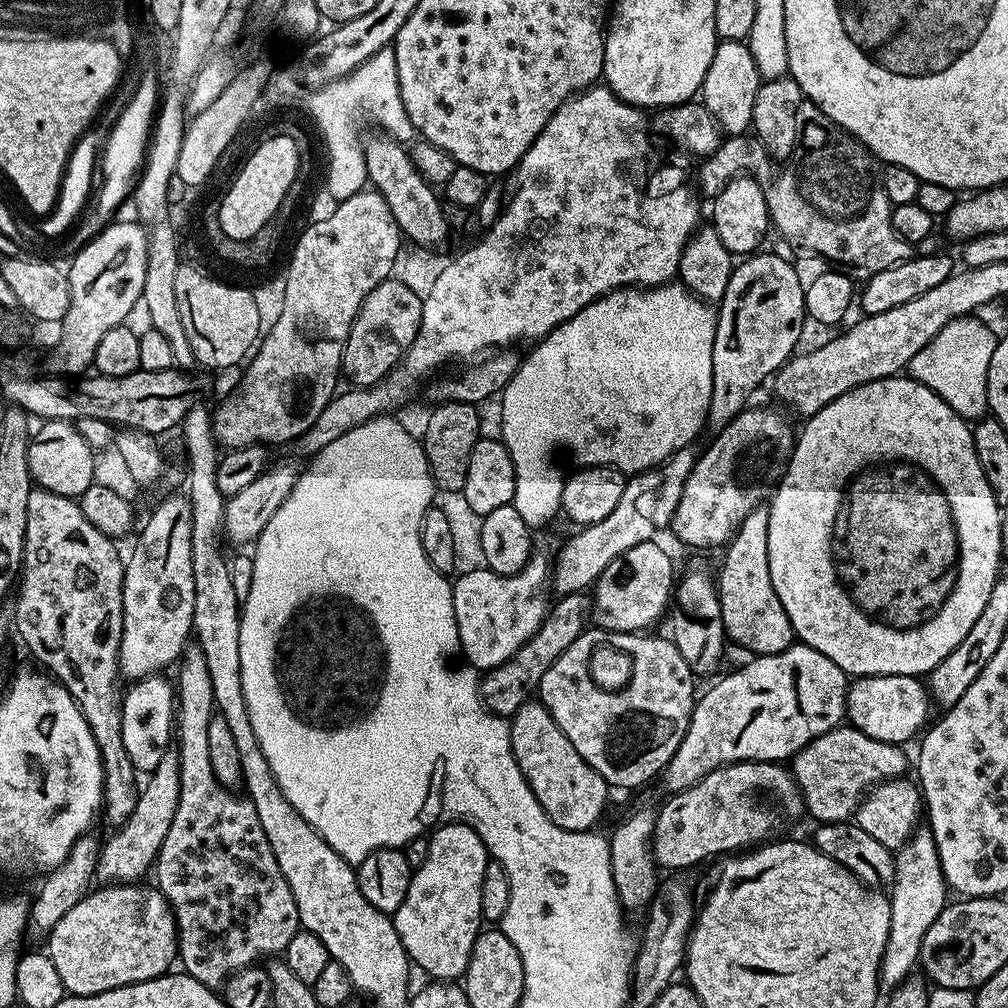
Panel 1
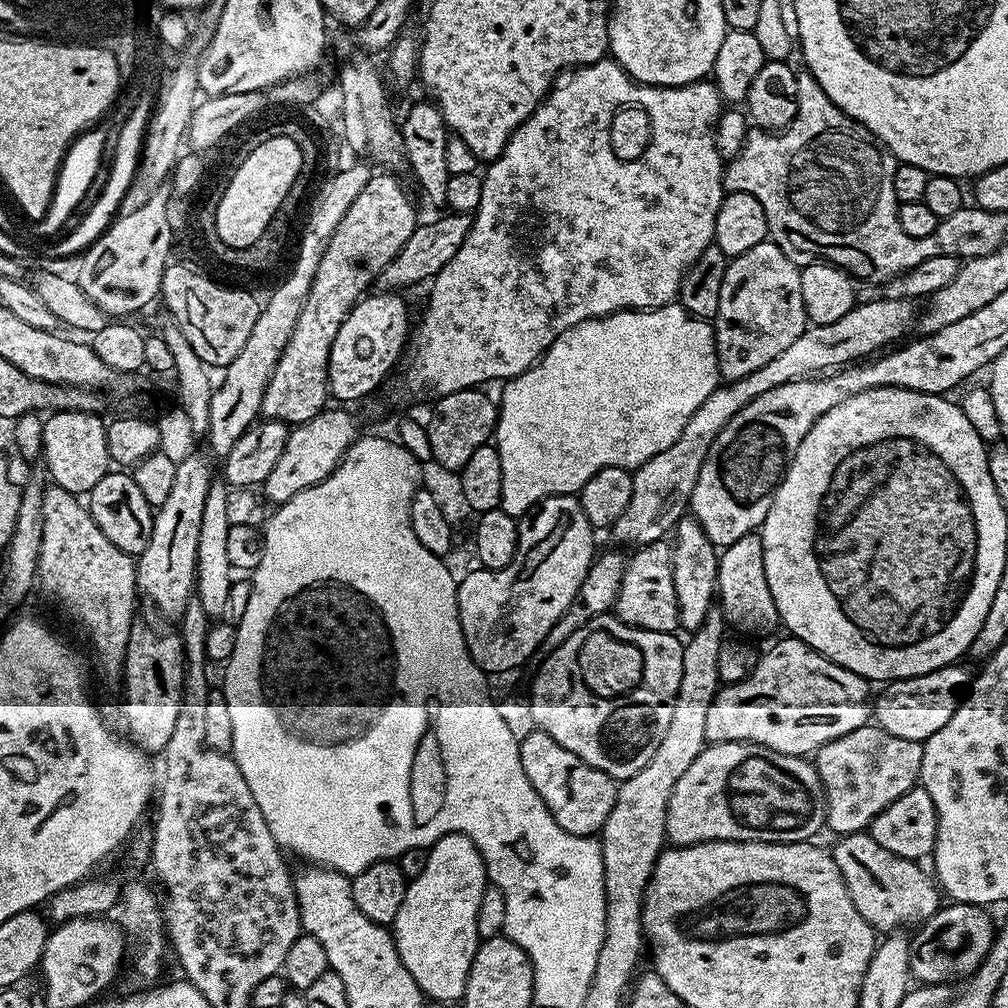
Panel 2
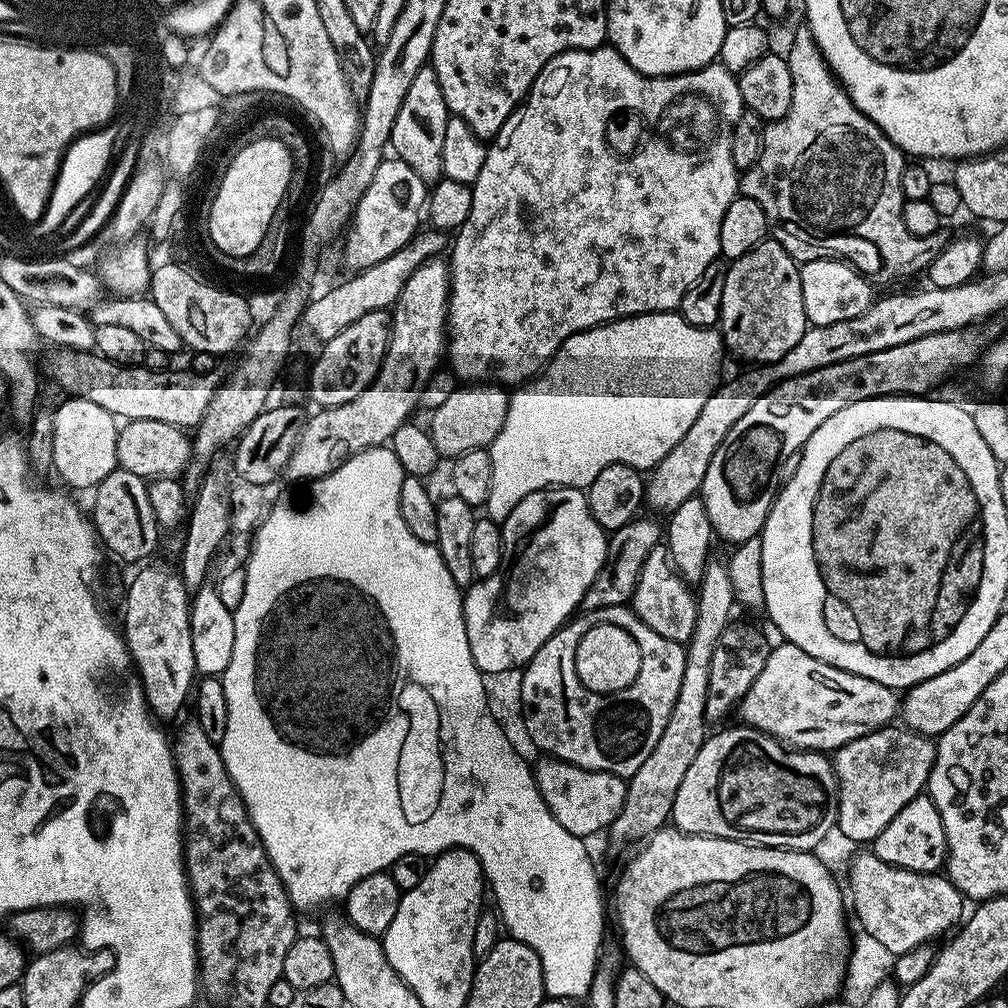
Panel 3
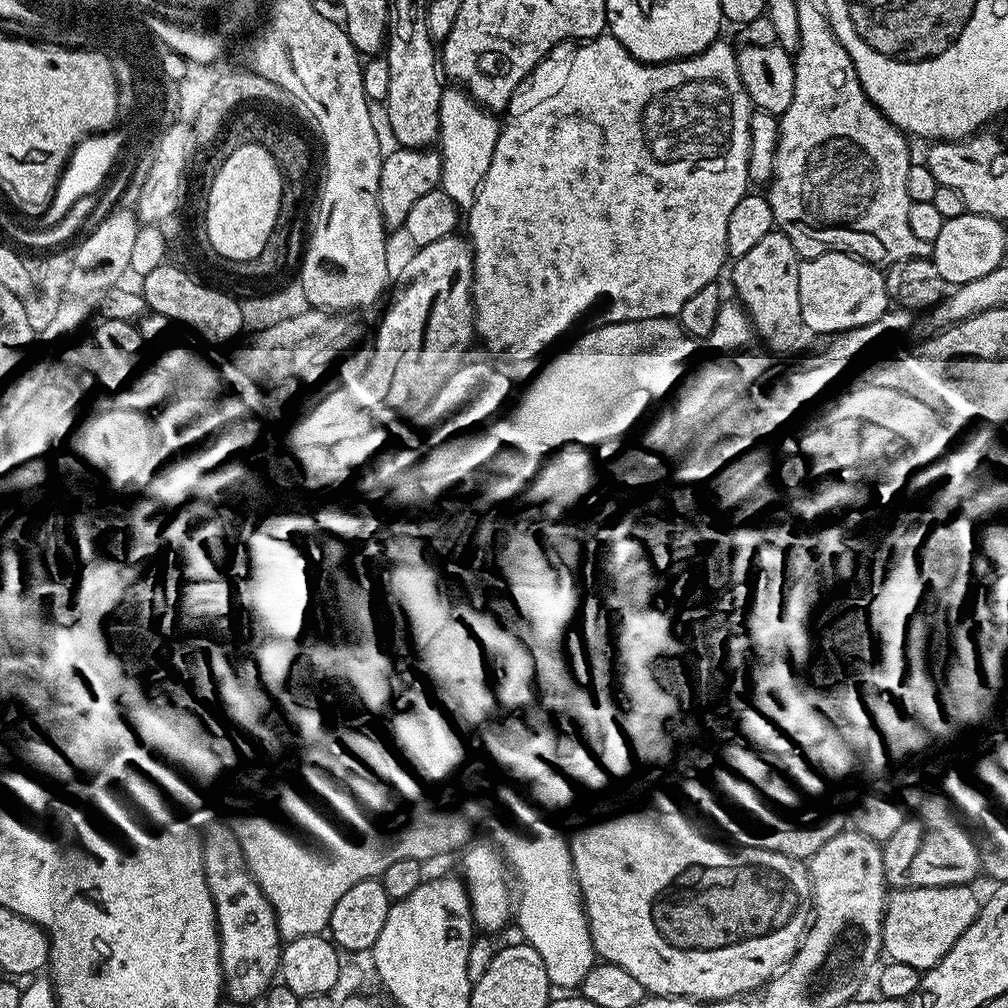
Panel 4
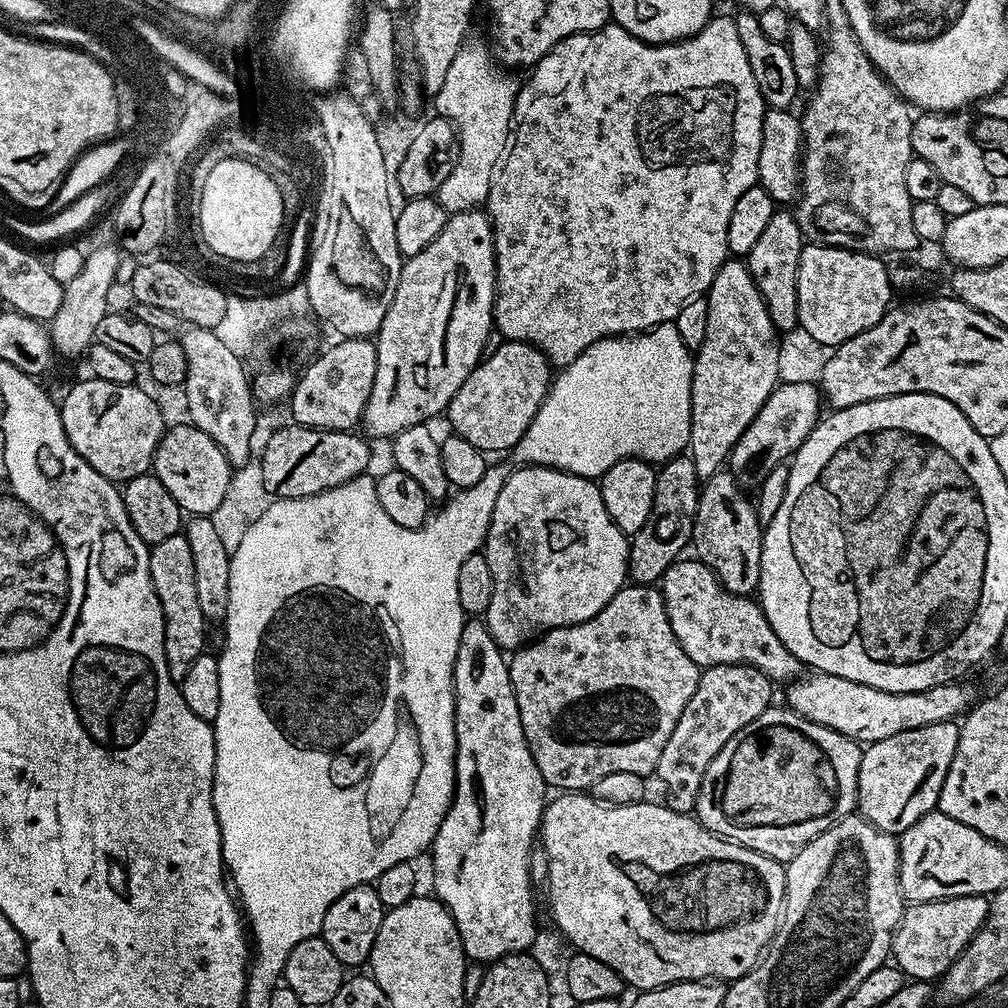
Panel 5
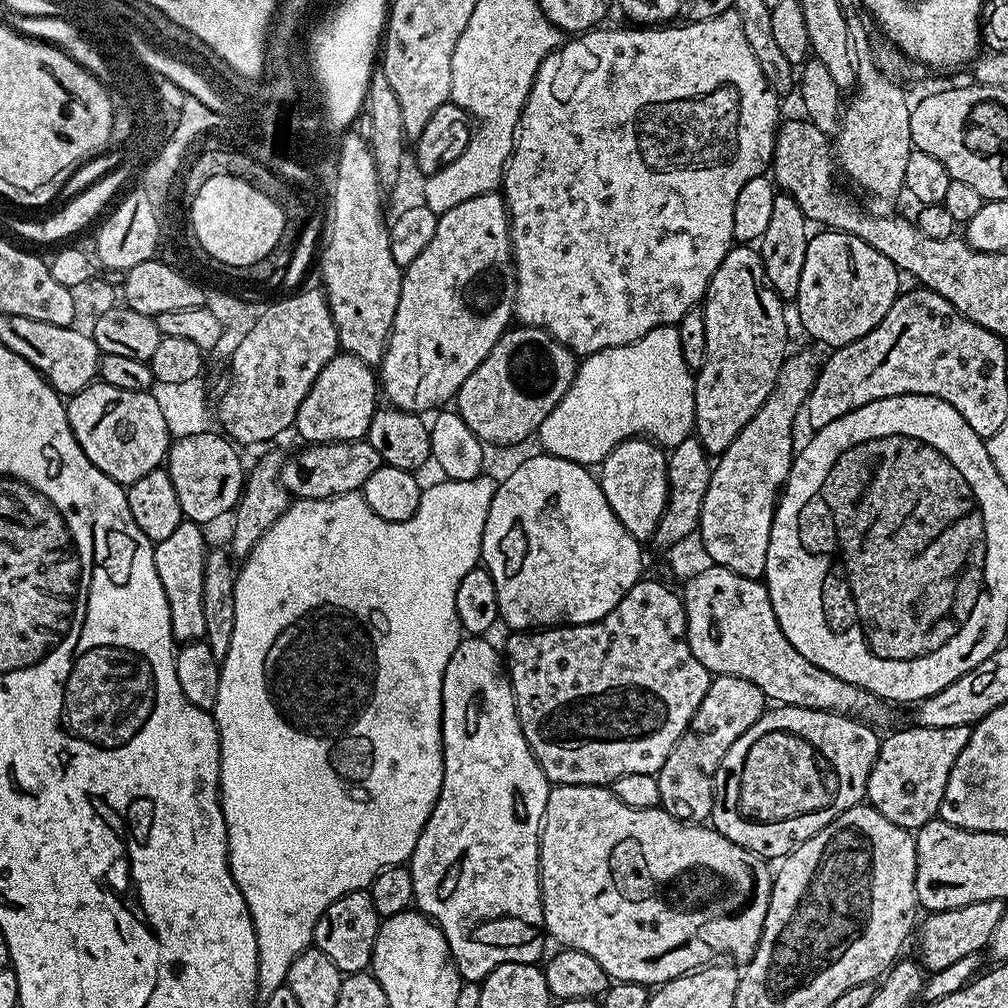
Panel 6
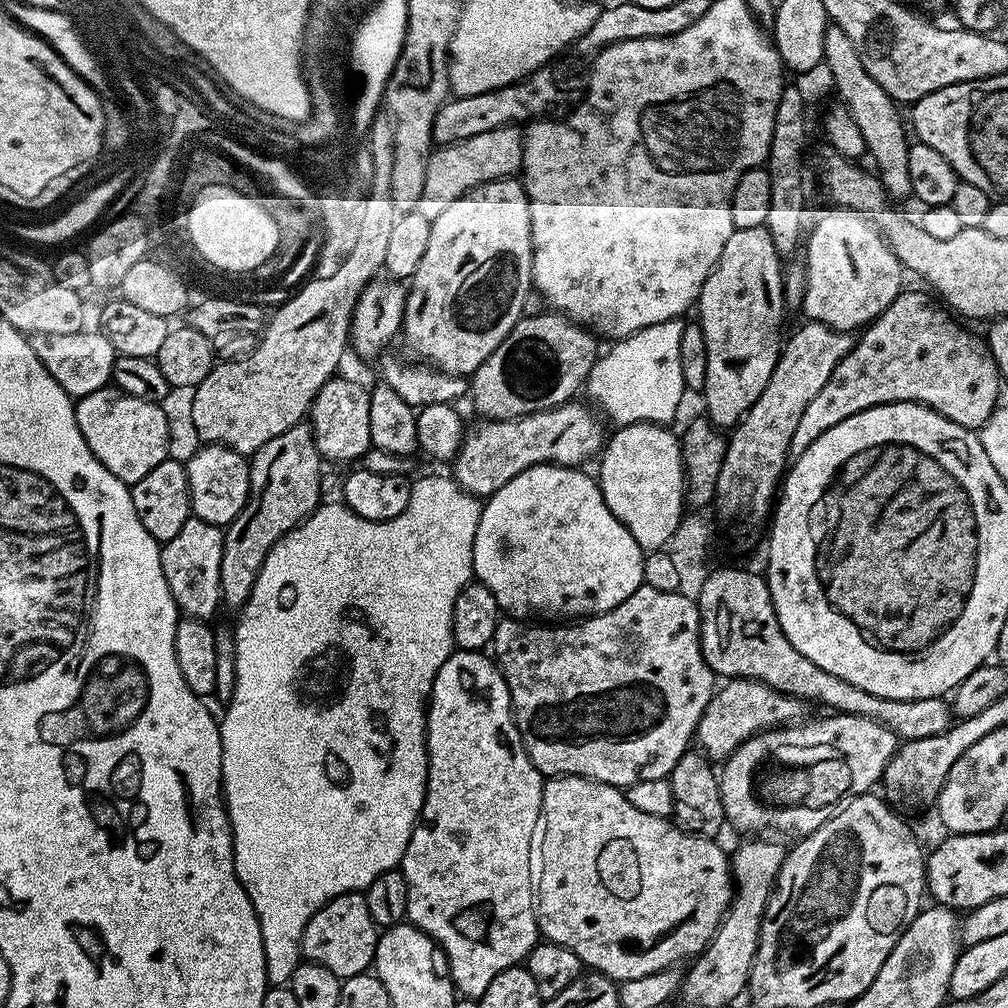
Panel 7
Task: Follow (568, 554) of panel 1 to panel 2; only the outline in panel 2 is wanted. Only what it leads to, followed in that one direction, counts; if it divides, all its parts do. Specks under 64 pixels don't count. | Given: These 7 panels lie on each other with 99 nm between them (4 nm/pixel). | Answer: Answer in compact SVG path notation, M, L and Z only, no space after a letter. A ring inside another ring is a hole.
M868 300L857 303L855 308L842 314L838 322L812 324L804 329L804 333L794 338L794 343L787 350L782 350L774 362L766 362L766 366L754 370L754 374L746 374L746 378L721 383L702 402L702 406L686 422L686 430L678 434L678 442L662 454L654 454L650 462L632 472L632 493L630 504L610 526L610 533L616 540L631 546L652 544L656 540L664 540L675 529L681 516L689 507L694 482L698 482L698 474L702 470L702 462L706 462L706 454L710 446L714 446L714 438L754 398L766 394L766 390L774 390L783 384L795 380L806 380L853 362L863 361L897 342L903 341L911 328L918 324L918 308L911 300Z

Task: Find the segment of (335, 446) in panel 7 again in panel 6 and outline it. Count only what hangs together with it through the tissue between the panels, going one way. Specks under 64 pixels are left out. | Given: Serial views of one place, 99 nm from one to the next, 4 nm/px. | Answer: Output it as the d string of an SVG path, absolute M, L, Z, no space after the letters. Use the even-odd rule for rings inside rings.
M341 351L314 378L314 386L302 398L294 425L297 432L309 445L330 444L340 441L364 440L368 434L371 418L378 409L378 376L373 365L349 352Z

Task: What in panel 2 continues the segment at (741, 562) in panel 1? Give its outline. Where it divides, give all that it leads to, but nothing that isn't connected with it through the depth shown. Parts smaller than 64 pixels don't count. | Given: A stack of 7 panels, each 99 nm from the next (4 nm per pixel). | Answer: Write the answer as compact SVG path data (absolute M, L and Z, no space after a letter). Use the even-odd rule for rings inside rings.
M759 531L738 538L738 542L720 552L716 591L718 607L723 612L725 621L740 631L737 633L757 638L756 636L768 636L775 628L781 627L778 606L774 602L774 594L770 594L770 582L766 582L764 543Z

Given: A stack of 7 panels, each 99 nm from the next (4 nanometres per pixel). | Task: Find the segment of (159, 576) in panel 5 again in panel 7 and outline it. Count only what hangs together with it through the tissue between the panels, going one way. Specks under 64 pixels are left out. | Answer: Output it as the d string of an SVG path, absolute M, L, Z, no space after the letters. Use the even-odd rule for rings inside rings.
M189 516L188 521L174 534L174 538L163 541L160 549L160 561L162 562L162 574L166 578L166 586L174 598L177 609L185 617L193 620L211 621L216 611L221 611L220 598L220 571L222 570L222 546L224 545L224 528L219 524L211 524L205 520L199 520L197 516Z

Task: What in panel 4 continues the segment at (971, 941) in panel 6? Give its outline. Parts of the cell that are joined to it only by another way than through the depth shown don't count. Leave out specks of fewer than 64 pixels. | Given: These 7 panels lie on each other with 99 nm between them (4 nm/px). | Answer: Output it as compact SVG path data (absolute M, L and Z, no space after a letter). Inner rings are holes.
M966 884L954 886L926 886L925 888L901 888L889 895L884 910L882 926L882 952L889 961L906 963L919 970L927 970L937 964L962 938L962 934L980 913L981 897L972 893Z

